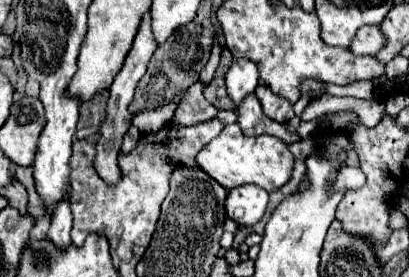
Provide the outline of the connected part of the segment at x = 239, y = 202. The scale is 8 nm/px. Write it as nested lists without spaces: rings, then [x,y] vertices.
[[[256,184],[232,188],[224,202],[228,218],[242,226],[254,226],[262,220],[268,206],[268,192]]]

